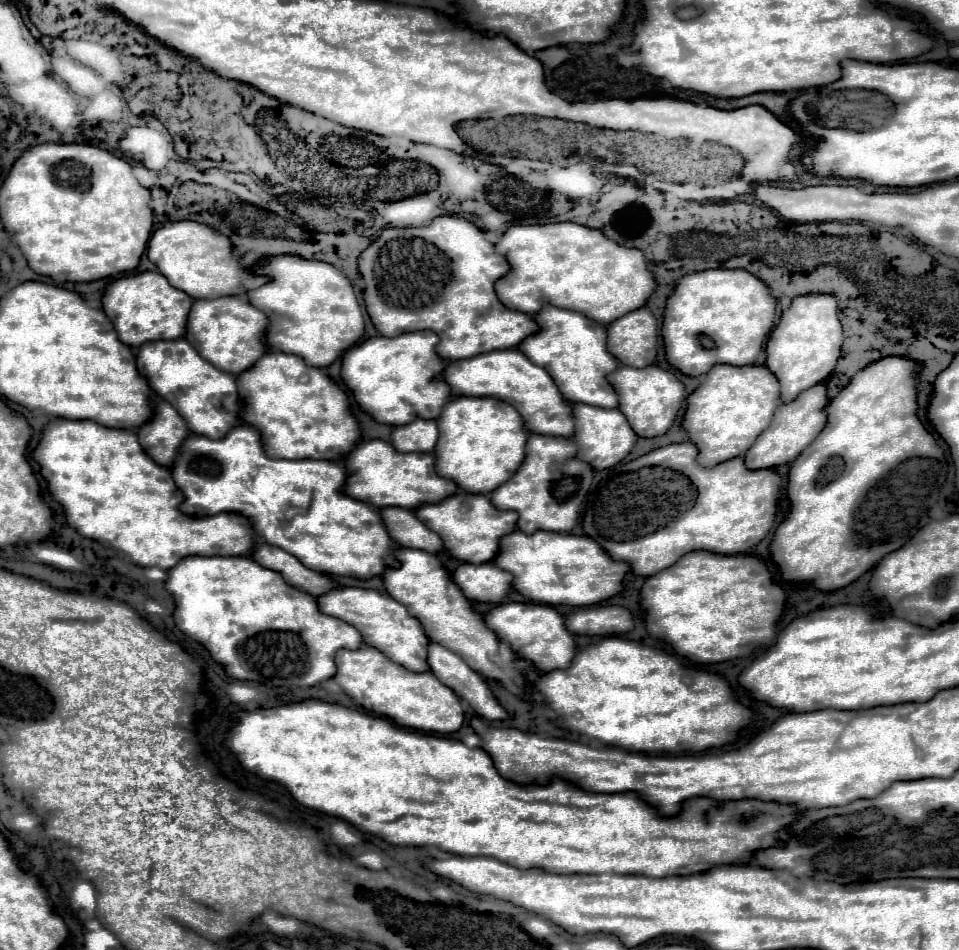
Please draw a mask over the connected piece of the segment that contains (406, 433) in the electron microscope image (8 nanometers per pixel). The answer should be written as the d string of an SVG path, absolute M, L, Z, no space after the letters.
M416 418L410 424L396 426L392 432L392 446L400 452L432 452L432 446L436 446L436 422Z

